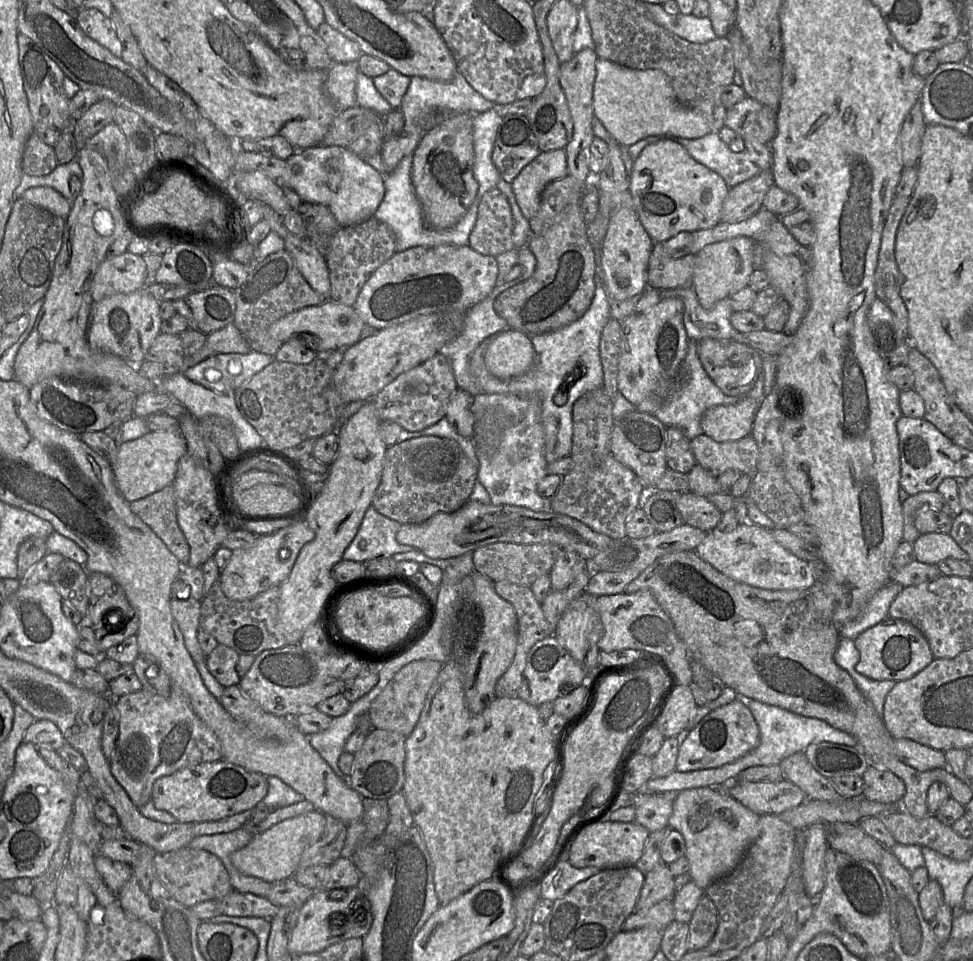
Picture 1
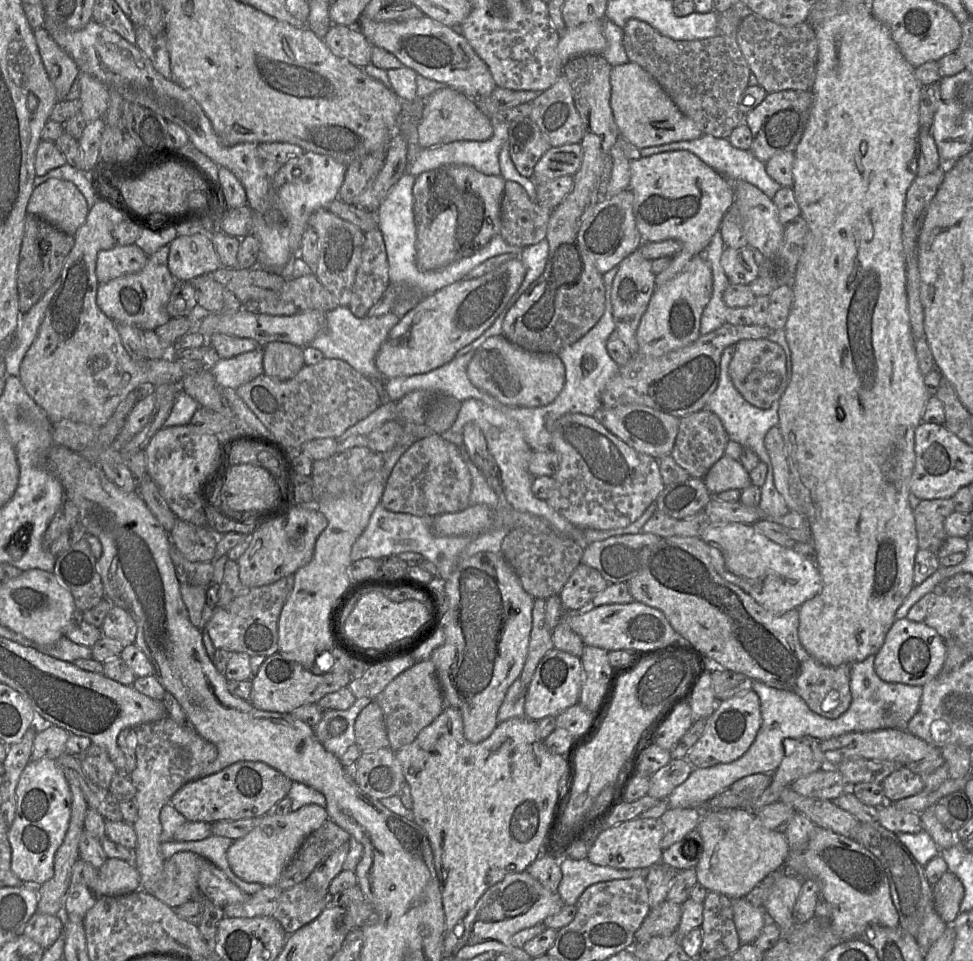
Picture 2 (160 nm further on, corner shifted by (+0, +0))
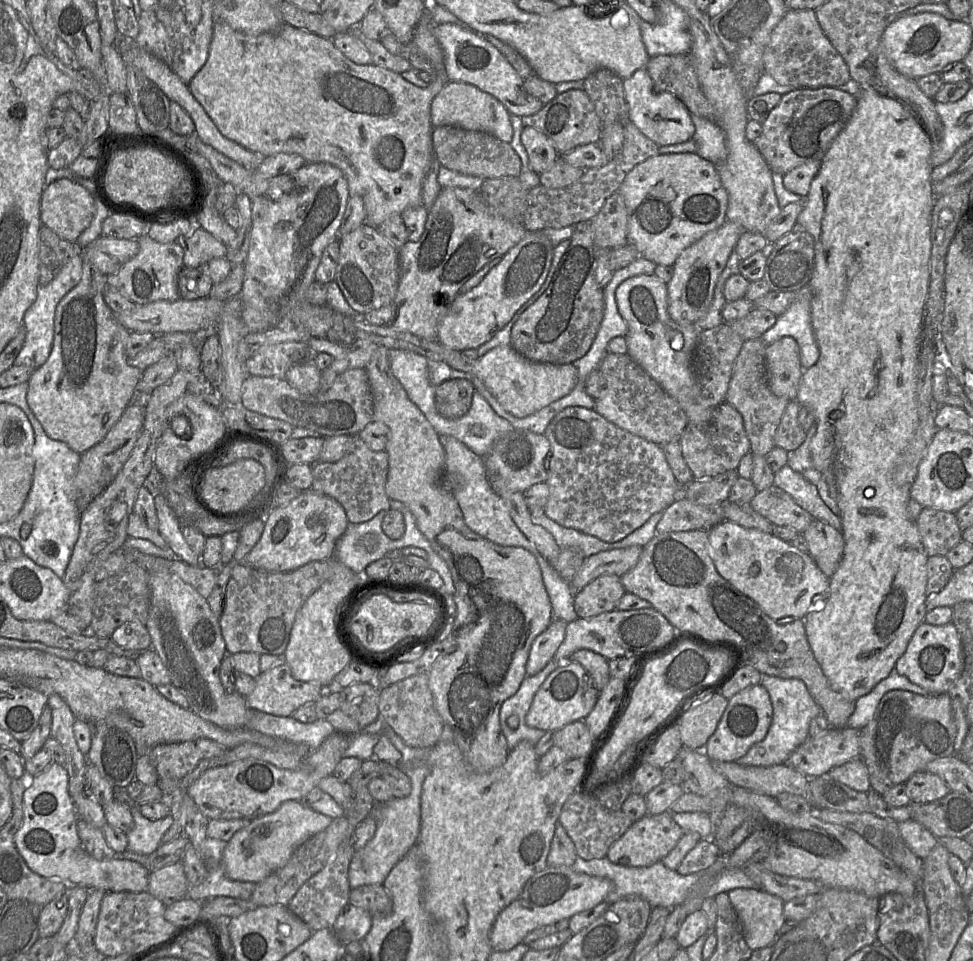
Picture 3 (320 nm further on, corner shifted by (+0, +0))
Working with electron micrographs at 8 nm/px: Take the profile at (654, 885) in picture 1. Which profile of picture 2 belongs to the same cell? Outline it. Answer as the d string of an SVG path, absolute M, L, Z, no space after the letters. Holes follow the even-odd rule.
M664 901L650 909L648 915L635 933L635 941L648 942L653 937L671 936L676 933L682 915L682 906Z

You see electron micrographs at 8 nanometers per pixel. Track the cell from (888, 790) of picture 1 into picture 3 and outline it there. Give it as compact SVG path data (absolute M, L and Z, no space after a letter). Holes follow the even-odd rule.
M921 771L905 783L911 804L924 804L939 800L951 792L946 782L938 775Z

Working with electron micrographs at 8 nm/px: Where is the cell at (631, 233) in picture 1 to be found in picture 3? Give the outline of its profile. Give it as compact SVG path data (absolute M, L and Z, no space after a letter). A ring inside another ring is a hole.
M655 274L634 276L618 286L615 299L627 325L624 337L627 354L679 404L687 416L688 424L708 422L714 408L700 404L700 386L692 366L700 330L697 323L679 323L670 317L667 283Z

